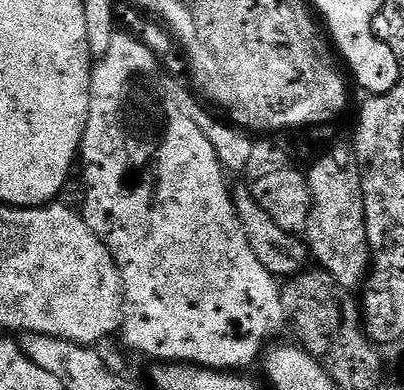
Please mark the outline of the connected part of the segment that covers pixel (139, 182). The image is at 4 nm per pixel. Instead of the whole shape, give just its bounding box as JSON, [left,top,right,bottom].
[80,31,286,371]

